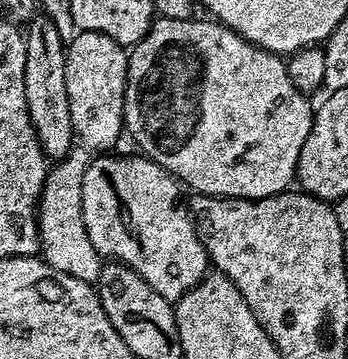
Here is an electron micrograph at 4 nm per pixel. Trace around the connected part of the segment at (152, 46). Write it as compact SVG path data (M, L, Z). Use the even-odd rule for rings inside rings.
M157 16L148 29L148 34L131 46L128 53L128 78L124 92L124 124L127 136L136 140L141 154L148 160L161 165L166 172L175 177L177 182L196 189L197 194L205 197L245 197L254 199L269 197L275 193L283 193L289 188L288 184L296 181L298 159L302 155L302 143L306 143L306 135L310 135L310 127L314 116L313 102L294 83L290 83L288 66L283 56L260 49L244 37L239 37L235 31L228 29L215 19L196 21L192 17L186 19L170 19Z

